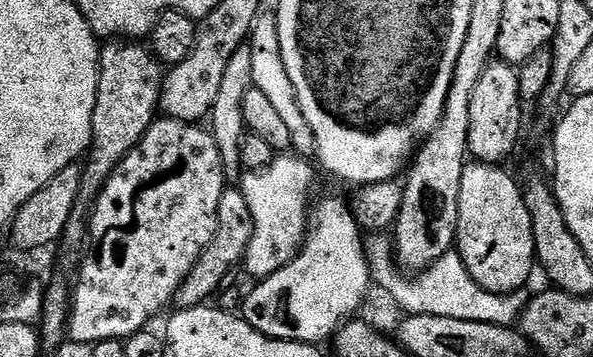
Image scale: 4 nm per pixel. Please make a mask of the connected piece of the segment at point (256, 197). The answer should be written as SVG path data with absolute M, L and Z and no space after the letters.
M279 152L268 166L260 170L248 170L237 182L237 188L249 204L249 216L253 216L253 232L249 248L241 266L247 269L251 280L262 280L273 276L273 272L289 264L299 253L309 233L309 202L311 185L315 182L316 167L298 158L292 152Z

